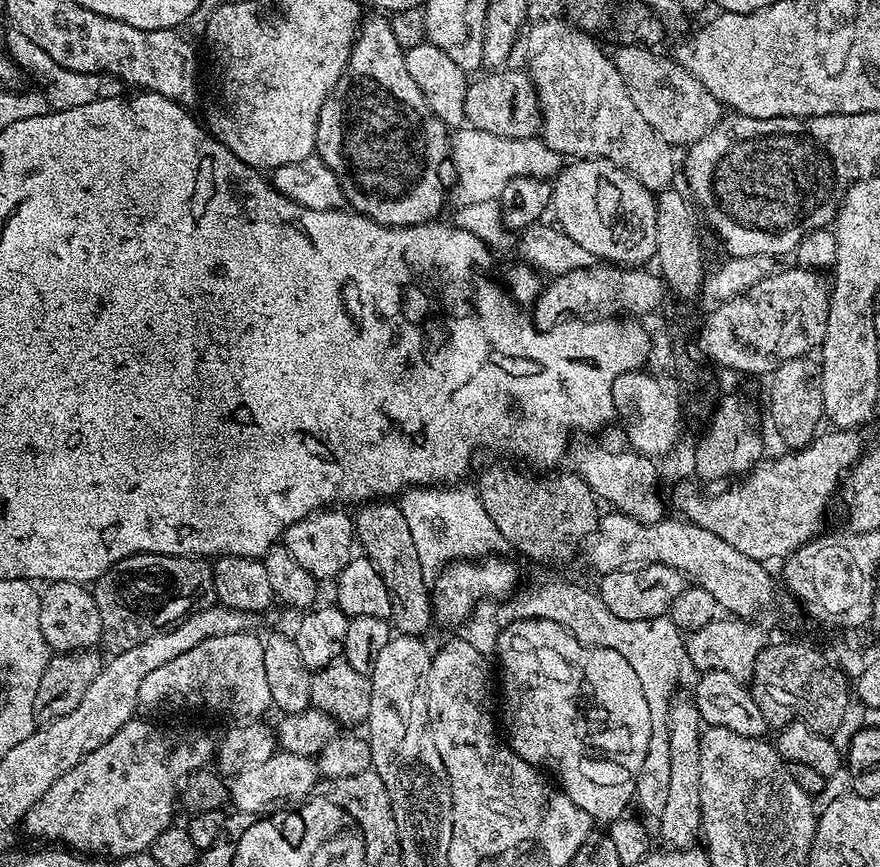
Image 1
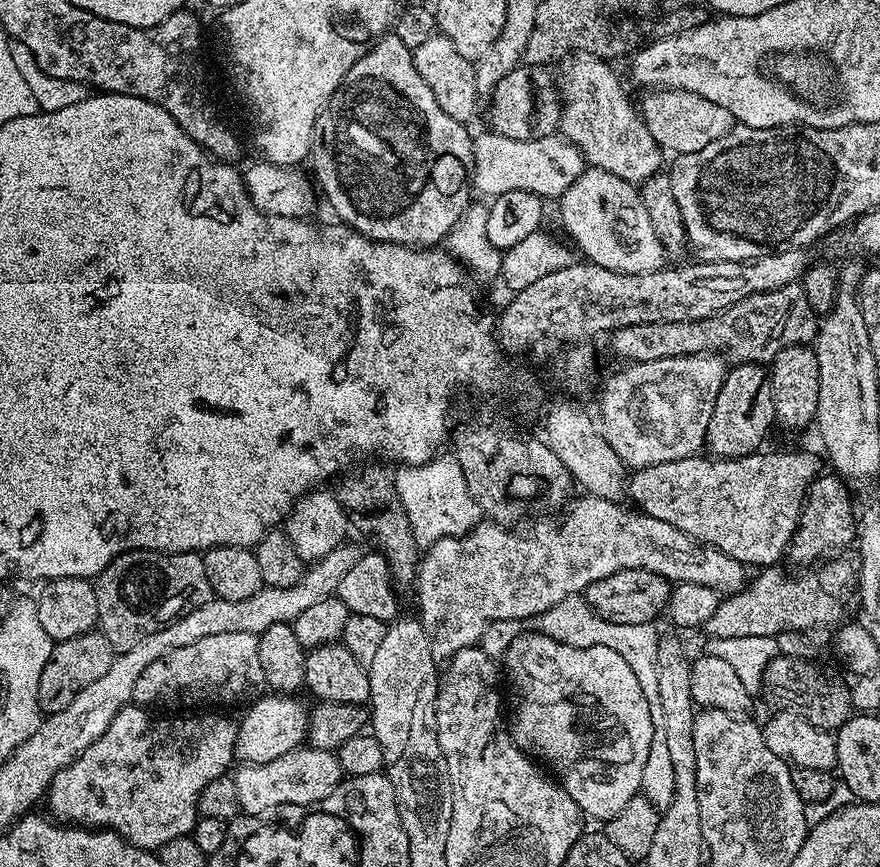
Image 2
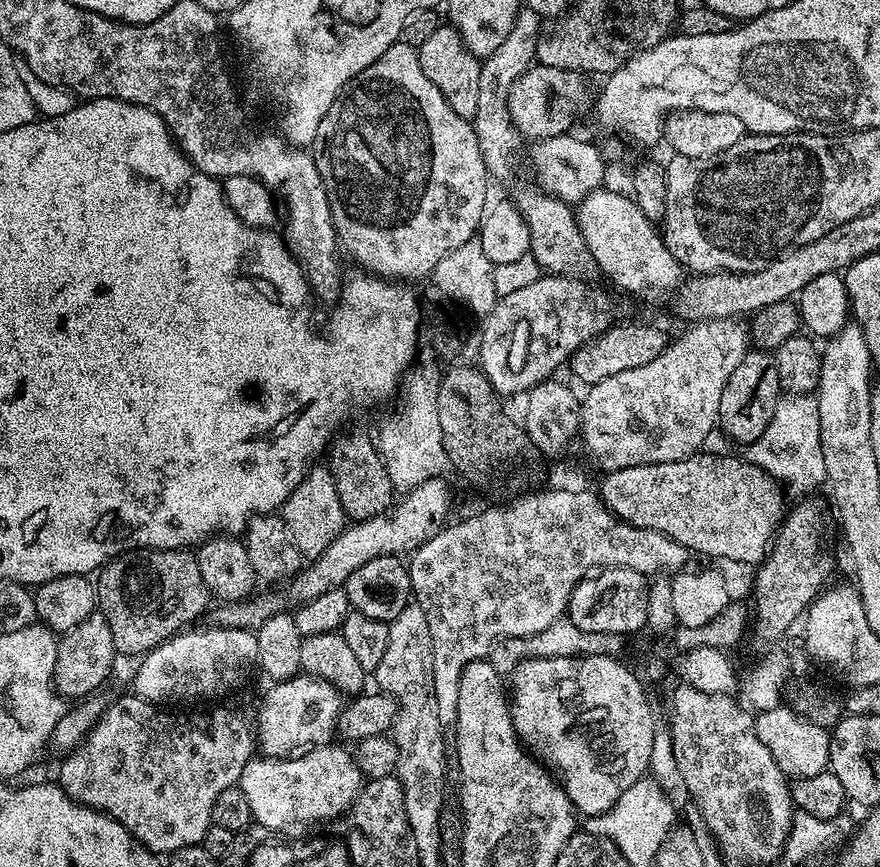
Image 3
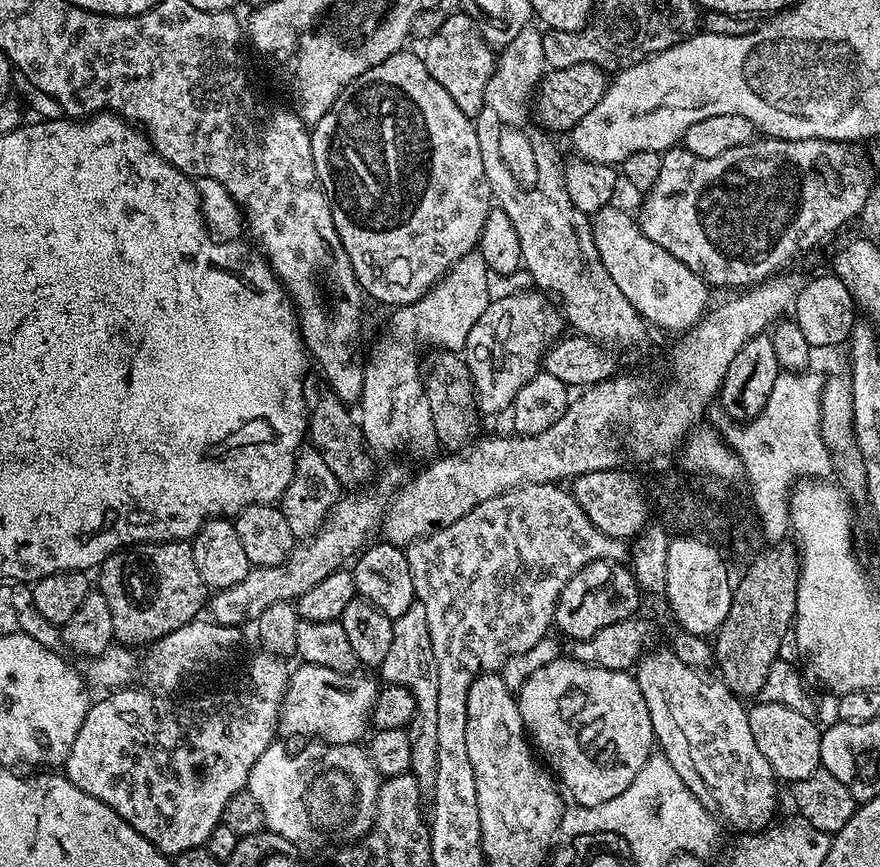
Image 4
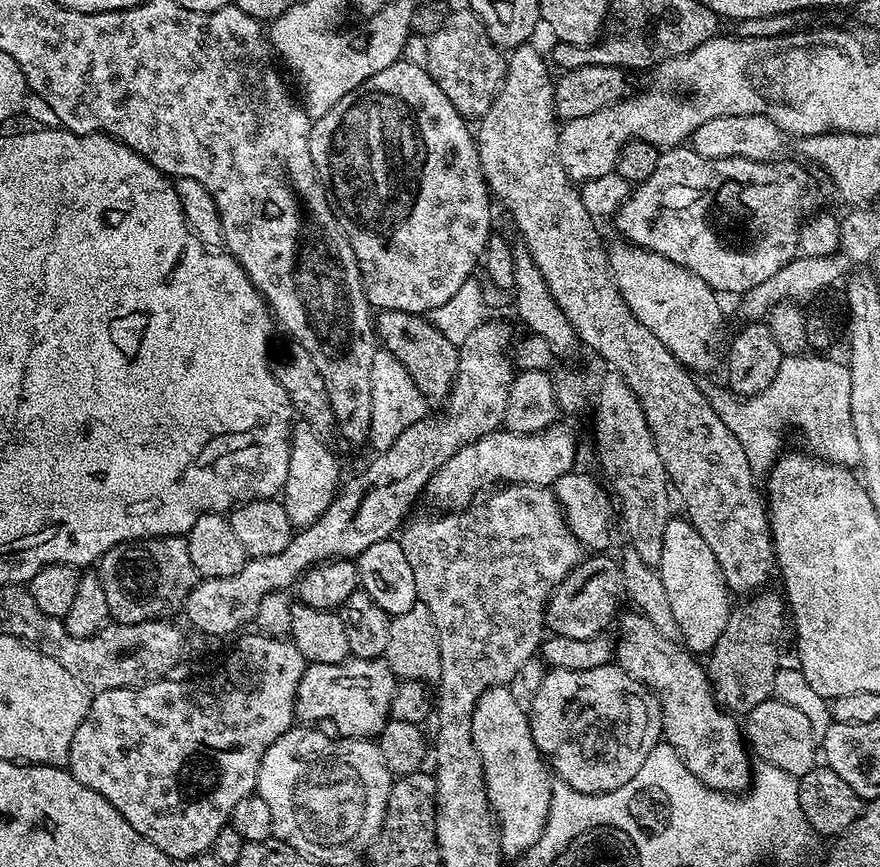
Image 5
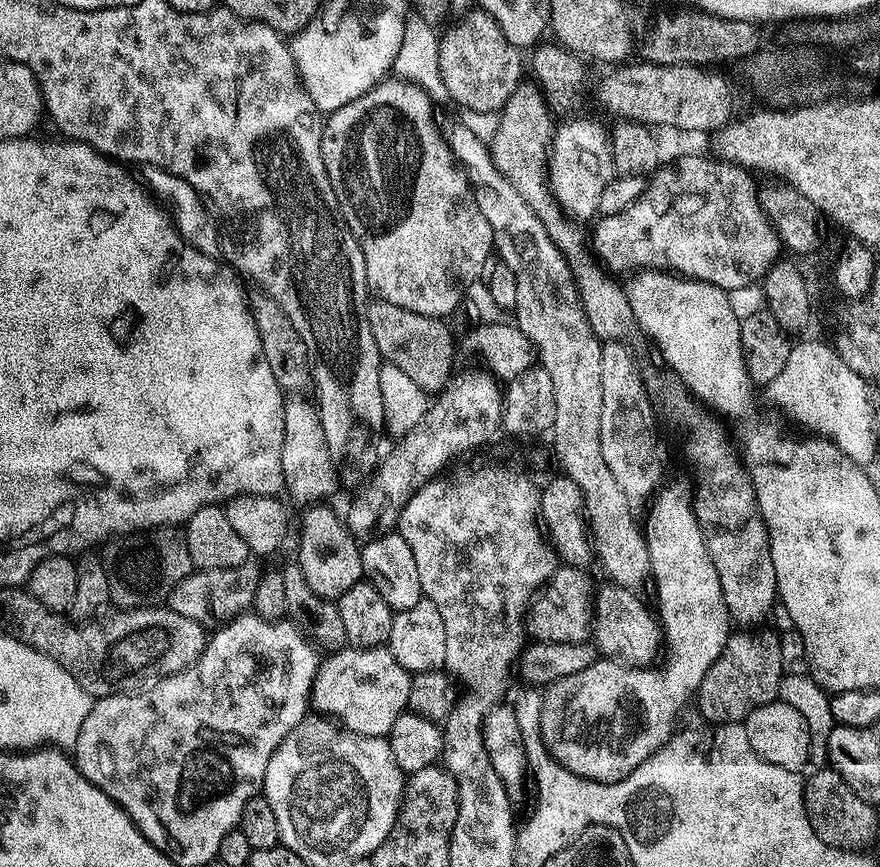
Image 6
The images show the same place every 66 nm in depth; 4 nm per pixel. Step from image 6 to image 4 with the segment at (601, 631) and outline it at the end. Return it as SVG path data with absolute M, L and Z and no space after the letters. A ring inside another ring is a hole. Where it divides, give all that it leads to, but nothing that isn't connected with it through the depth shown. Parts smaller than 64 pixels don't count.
M671 650L656 651L649 651L641 657L634 668L634 675L638 690L650 710L652 734L659 751L668 759L670 766L674 766L678 778L686 782L702 806L706 806L706 810L725 825L744 828L740 830L767 829L773 823L771 816L776 812L778 781L770 762L766 762L762 750L758 750L754 743L745 701L735 696L723 680L711 680L701 669L686 666L686 662L682 662L682 658Z

